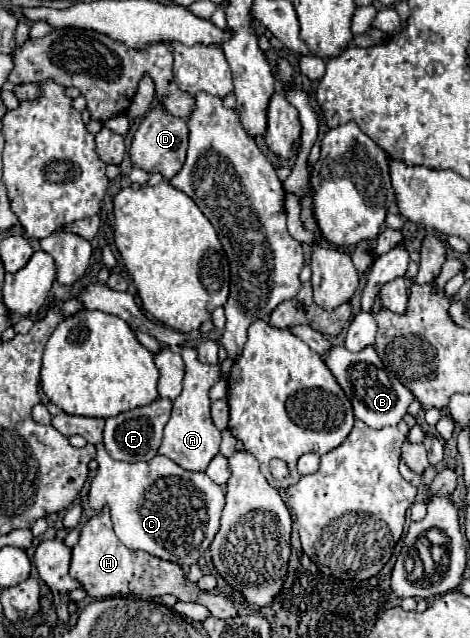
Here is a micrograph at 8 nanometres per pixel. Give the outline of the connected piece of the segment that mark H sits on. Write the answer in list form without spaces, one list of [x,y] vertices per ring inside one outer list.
[[[107,508],[103,512],[95,514],[81,526],[81,536],[77,546],[73,548],[71,558],[71,576],[81,582],[85,592],[91,598],[113,598],[113,596],[145,596],[145,598],[157,598],[163,594],[173,594],[177,600],[183,602],[197,602],[203,604],[211,616],[215,618],[231,618],[237,616],[237,608],[233,600],[225,598],[223,594],[215,592],[203,592],[195,582],[187,578],[183,568],[179,564],[171,564],[169,560],[159,560],[157,556],[151,556],[149,552],[135,552],[127,548],[113,532],[111,516]]]

